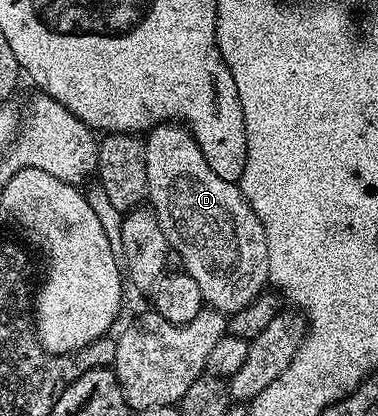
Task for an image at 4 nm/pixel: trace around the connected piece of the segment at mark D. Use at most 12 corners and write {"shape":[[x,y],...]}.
{"shape":[[182,124],[144,138],[149,205],[203,303],[267,289],[268,240],[241,185]]}

